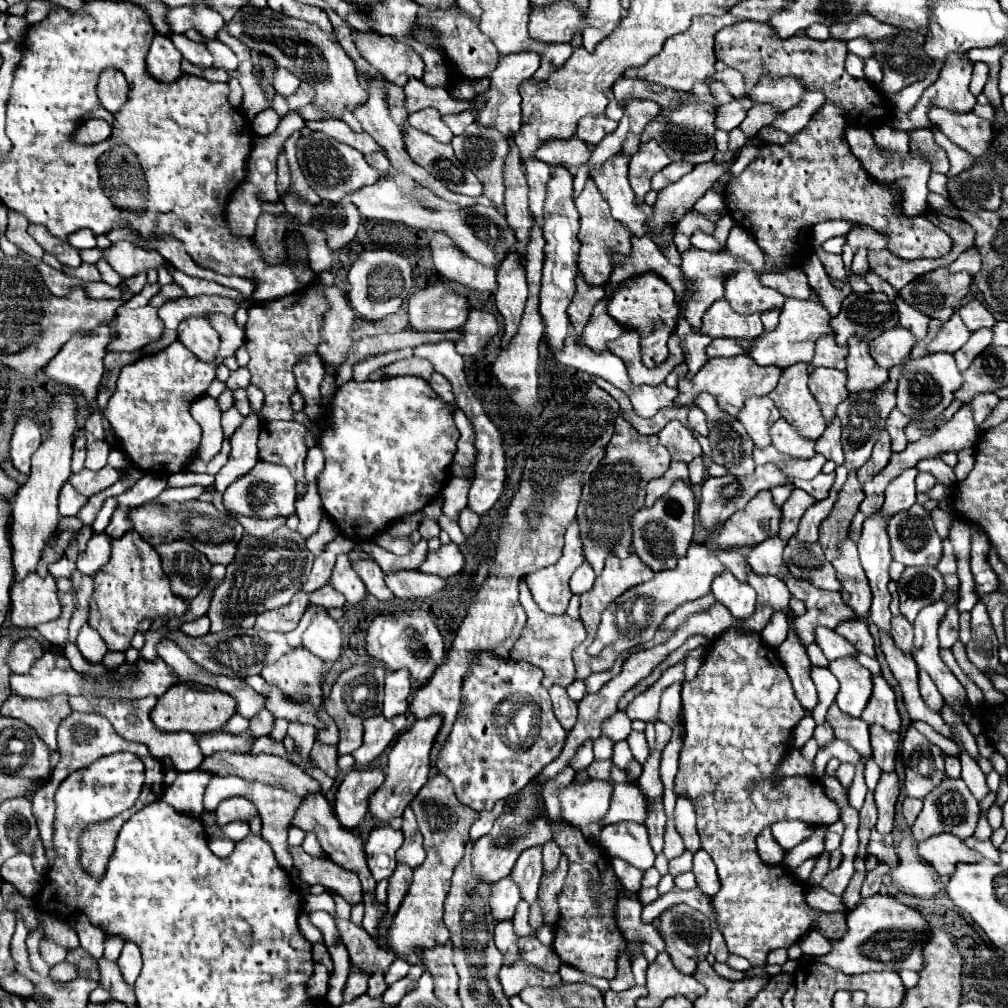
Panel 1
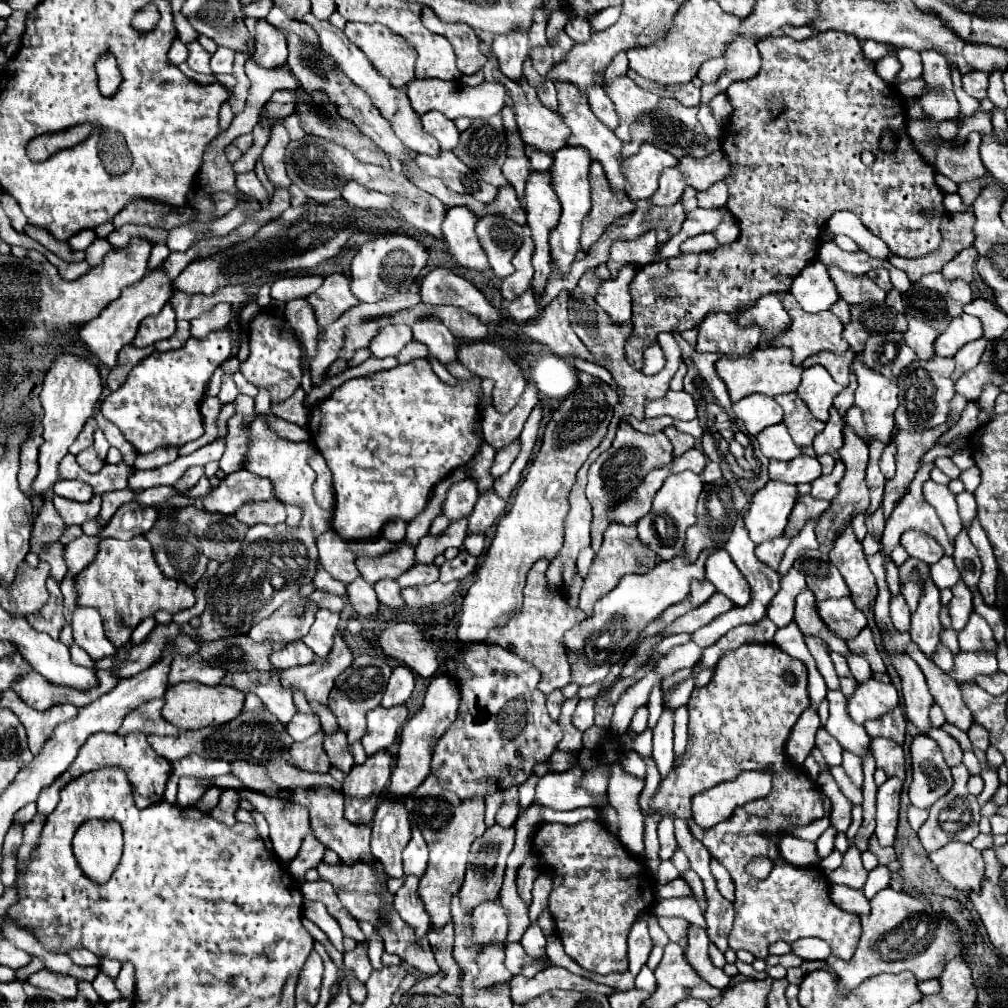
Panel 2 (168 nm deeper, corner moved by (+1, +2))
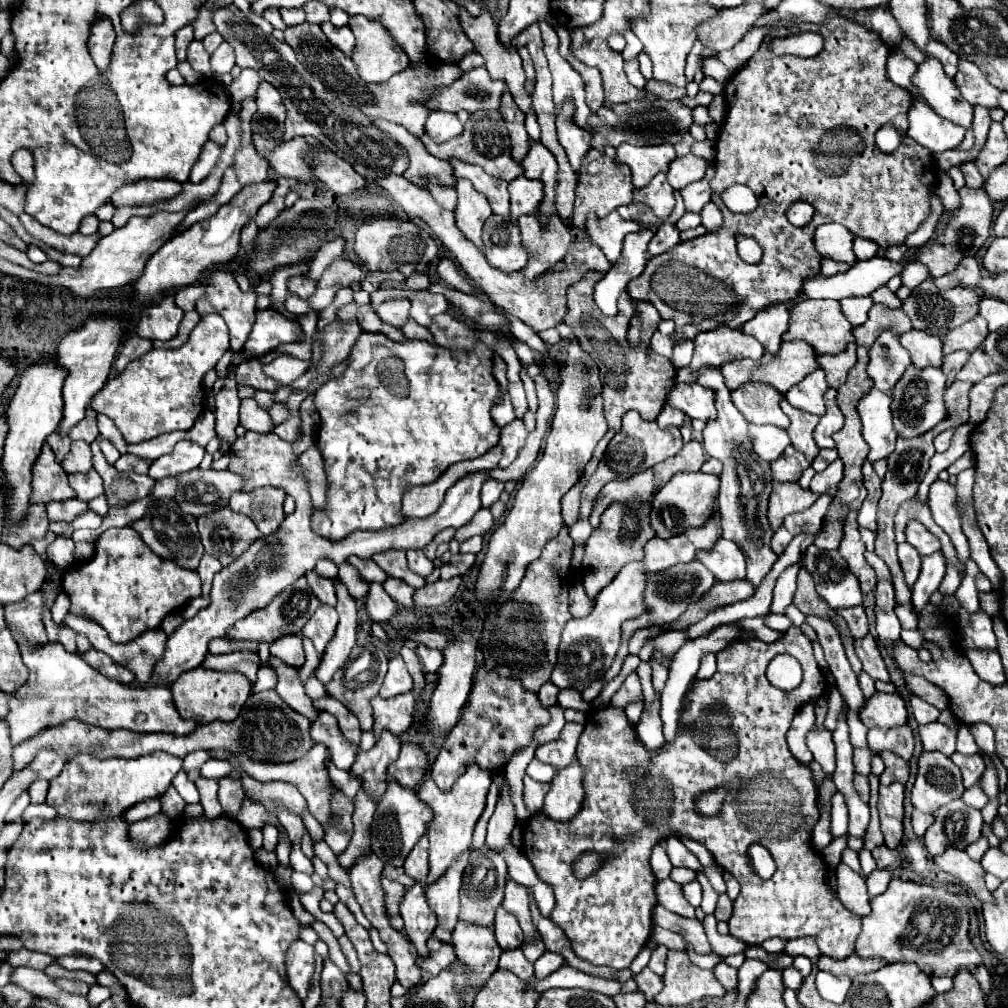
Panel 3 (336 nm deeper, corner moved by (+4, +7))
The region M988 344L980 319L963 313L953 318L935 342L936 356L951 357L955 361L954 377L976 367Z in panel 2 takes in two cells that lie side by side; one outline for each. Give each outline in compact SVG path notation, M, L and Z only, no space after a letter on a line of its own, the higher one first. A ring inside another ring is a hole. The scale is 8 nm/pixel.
M963 313L953 318L945 331L936 339L936 356L953 358L961 347L981 338L984 338L984 329L980 319Z
M981 338L961 347L958 353L953 357L955 361L954 377L962 376L973 367L976 367L982 358L982 354L987 344L988 340Z

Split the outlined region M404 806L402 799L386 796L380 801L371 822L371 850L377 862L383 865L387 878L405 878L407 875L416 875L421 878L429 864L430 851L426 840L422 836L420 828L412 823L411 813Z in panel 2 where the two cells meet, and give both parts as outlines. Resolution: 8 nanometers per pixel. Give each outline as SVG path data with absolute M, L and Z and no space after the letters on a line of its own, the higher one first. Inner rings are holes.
M384 797L380 801L371 822L371 850L377 862L381 863L387 878L405 878L403 873L403 850L412 838L411 813L404 807L402 799Z
M413 826L412 838L403 850L403 873L423 877L429 864L430 851L420 828Z

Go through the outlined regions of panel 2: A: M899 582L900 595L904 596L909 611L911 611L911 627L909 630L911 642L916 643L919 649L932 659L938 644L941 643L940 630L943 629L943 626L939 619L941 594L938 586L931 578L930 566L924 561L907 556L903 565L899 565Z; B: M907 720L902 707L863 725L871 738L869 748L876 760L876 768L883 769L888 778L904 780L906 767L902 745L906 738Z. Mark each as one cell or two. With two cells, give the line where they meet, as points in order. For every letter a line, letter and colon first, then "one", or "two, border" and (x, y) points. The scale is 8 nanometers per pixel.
A: two, border (930, 578), (922, 585), (922, 591), (916, 608), (911, 612)
B: two, border (871, 739), (875, 736), (881, 736), (894, 740), (901, 746)

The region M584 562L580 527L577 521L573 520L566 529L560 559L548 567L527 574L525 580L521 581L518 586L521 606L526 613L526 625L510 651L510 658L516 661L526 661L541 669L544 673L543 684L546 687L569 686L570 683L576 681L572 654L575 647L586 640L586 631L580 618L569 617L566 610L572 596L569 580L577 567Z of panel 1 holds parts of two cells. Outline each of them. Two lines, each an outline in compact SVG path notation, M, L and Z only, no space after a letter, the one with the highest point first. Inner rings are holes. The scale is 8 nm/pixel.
M573 520L566 529L564 536L564 546L562 555L556 563L548 567L537 569L532 574L527 574L525 578L526 585L531 591L535 603L545 611L545 614L564 615L566 614L568 603L571 599L572 592L569 587L569 580L572 578L574 571L585 562L584 551L580 538L580 527L576 520Z
M525 580L520 582L518 588L521 606L526 613L526 625L510 651L510 658L516 661L526 661L541 669L544 673L543 684L546 687L569 686L570 683L576 681L576 669L572 659L573 651L578 644L586 640L586 631L580 618L574 619L567 614L545 614L545 611L542 611L535 603Z

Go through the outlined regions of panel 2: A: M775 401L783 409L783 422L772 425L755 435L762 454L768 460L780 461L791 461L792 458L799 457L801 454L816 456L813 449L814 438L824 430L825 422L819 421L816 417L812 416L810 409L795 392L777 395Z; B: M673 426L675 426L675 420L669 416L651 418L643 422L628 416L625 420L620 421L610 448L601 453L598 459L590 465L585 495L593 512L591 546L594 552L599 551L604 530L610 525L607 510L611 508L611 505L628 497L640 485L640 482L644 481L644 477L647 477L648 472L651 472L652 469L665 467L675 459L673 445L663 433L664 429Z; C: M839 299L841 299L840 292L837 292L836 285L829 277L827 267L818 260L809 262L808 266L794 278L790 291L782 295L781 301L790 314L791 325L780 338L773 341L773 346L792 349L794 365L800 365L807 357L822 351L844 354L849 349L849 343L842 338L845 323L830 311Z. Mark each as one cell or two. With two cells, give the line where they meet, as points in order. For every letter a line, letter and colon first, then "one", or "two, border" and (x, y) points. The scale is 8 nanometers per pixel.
A: two, border (783, 421), (787, 432), (801, 453)
B: two, border (624, 420), (627, 420), (637, 430), (648, 434), (654, 434), (658, 431), (662, 432)
C: two, border (788, 292), (808, 312), (829, 310)

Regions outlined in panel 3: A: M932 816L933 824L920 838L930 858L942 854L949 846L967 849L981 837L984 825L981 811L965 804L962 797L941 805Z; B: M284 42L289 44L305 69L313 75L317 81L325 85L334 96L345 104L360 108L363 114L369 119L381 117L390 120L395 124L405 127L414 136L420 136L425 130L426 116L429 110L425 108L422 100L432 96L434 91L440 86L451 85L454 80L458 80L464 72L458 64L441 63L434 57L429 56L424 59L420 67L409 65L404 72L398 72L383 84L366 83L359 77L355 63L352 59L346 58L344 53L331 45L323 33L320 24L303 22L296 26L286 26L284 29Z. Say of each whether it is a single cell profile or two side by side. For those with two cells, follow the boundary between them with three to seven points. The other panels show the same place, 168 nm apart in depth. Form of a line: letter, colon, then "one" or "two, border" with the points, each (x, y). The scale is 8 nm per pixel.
A: one
B: one

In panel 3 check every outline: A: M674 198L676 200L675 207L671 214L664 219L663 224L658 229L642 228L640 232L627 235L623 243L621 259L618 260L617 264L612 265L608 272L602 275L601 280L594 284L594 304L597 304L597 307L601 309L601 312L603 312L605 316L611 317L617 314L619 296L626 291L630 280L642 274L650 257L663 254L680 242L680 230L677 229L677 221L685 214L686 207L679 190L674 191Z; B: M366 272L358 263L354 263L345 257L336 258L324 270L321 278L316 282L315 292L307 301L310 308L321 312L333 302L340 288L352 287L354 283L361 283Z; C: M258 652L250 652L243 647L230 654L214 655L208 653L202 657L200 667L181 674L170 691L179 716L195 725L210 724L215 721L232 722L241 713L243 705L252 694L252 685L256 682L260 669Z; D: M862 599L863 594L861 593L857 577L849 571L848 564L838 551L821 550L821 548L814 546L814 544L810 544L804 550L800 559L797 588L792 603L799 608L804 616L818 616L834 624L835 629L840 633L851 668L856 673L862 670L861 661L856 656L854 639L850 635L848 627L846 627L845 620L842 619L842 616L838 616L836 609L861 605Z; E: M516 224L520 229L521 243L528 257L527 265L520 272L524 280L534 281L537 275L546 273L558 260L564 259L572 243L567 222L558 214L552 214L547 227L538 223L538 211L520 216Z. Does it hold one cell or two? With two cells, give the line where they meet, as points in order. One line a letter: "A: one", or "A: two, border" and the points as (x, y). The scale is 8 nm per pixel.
A: two, border (656, 229), (646, 247), (649, 257)
B: one
C: two, border (200, 667), (215, 671), (240, 672), (252, 684)
D: two, border (800, 567), (811, 577), (816, 592), (835, 610)
E: one

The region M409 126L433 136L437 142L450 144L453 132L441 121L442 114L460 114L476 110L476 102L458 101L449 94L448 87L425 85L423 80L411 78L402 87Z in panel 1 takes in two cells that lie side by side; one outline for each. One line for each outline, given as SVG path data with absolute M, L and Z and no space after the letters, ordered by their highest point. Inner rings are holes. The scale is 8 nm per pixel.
M411 78L402 87L405 94L405 108L408 114L420 109L433 108L439 114L460 114L466 110L476 110L476 102L458 101L449 94L448 87L425 85L423 80Z
M426 108L408 114L406 122L409 122L409 126L418 129L418 131L433 136L433 138L437 139L437 142L450 144L454 135L449 127L441 121L441 117L442 114L433 110L433 108Z

